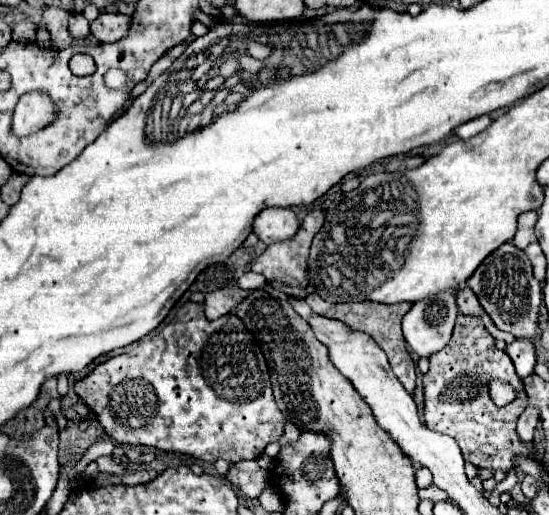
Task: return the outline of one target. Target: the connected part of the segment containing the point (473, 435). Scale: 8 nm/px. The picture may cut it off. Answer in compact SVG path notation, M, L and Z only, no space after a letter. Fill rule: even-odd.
M459 315L457 317L455 329L453 329L453 337L447 343L447 347L443 347L441 351L437 351L437 353L433 353L429 357L429 371L427 371L427 375L423 375L423 389L425 389L425 425L429 429L433 429L433 431L451 435L459 443L465 461L471 461L475 467L511 469L515 455L529 455L529 457L533 457L533 449L529 445L523 445L517 439L517 433L515 433L517 417L527 407L527 393L525 393L523 383L519 381L517 373L515 373L511 357L505 351L499 351L495 347L495 339L487 333L487 329L483 327L481 319L469 317L469 315ZM493 379L505 381L513 389L517 389L517 397L509 405L497 407L493 403L493 399L489 395L489 383Z

